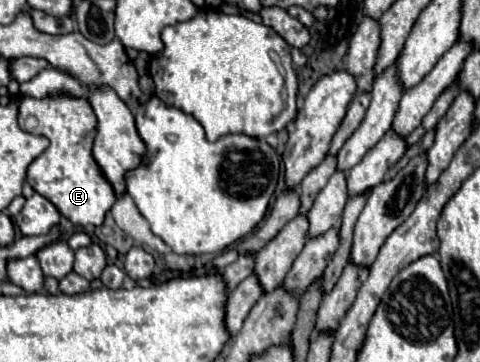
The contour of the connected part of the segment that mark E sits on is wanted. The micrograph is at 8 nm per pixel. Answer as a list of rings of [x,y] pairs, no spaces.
[[[23,96],[19,102],[19,126],[29,134],[45,136],[49,140],[49,148],[27,168],[27,180],[33,190],[55,204],[61,216],[65,216],[73,226],[101,226],[117,196],[91,154],[97,126],[91,106],[81,98],[63,96],[37,100]]]

